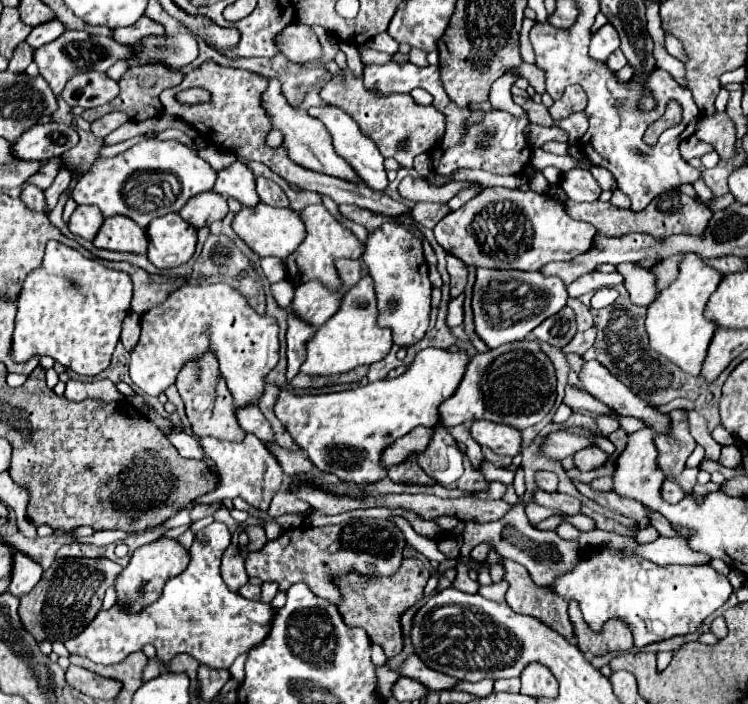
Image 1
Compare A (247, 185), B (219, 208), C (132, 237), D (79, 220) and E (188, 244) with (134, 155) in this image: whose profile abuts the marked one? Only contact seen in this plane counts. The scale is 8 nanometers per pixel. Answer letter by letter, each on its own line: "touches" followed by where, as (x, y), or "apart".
A: touches (214, 181)
B: touches (194, 196)
C: touches (128, 217)
D: touches (94, 207)
E: touches (160, 216)

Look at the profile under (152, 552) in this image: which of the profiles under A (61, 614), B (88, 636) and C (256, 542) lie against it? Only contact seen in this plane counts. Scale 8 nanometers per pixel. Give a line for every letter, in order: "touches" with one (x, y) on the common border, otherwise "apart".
A: touches (117, 576)
B: touches (161, 591)
C: apart

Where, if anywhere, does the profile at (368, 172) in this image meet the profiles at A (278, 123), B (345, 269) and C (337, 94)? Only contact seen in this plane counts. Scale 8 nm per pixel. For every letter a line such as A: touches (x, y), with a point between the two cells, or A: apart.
A: touches (333, 144)
B: apart
C: touches (359, 128)

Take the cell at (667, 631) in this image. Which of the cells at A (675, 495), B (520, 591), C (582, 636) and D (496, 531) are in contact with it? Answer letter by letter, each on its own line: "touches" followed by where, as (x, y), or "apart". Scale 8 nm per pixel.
A: apart
B: touches (557, 595)
C: touches (604, 624)
D: touches (567, 569)

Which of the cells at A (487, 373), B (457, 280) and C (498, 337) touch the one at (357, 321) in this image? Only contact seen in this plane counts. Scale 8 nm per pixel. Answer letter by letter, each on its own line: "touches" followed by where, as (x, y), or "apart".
A: apart
B: apart
C: apart

